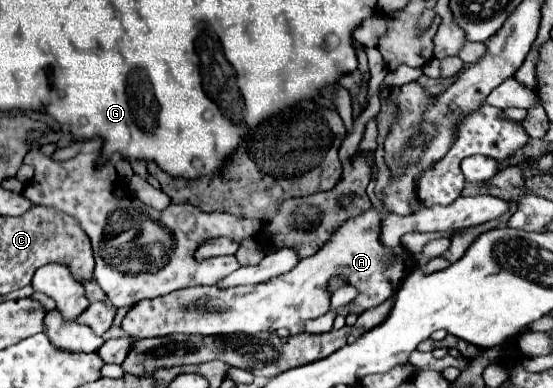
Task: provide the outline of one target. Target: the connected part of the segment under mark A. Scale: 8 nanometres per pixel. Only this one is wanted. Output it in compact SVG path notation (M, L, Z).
M370 207L368 211L344 221L330 237L330 241L320 247L320 251L316 251L308 259L302 259L292 271L280 275L278 279L222 291L218 287L190 287L172 291L156 299L144 299L128 311L122 321L122 329L136 339L140 337L140 331L154 331L154 335L222 335L262 333L286 327L290 333L300 333L304 321L330 311L328 283L332 277L340 277L344 283L352 285L358 291L358 295L348 305L336 309L336 315L362 315L364 311L374 309L386 299L394 297L402 279L408 275L394 273L396 267L416 267L416 263L412 263L412 257L410 263L406 261L406 249L402 245L386 247L380 243L380 225L382 213L376 207Z

